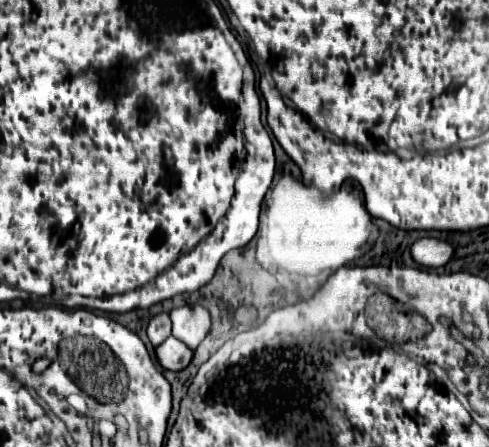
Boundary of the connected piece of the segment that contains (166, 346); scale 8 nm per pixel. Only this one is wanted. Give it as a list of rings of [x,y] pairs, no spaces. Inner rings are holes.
[[[174,336],[166,338],[156,350],[158,350],[156,356],[158,356],[160,364],[162,364],[166,370],[174,370],[174,372],[184,370],[184,368],[190,364],[192,354],[194,354],[184,342],[180,342],[180,340],[174,338]]]

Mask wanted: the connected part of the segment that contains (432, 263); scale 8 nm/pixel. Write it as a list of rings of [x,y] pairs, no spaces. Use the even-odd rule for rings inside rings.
[[[420,238],[420,240],[416,240],[412,244],[410,252],[412,252],[412,258],[418,264],[426,266],[426,268],[444,266],[454,254],[450,244],[446,244],[442,240],[436,240],[436,238]]]

